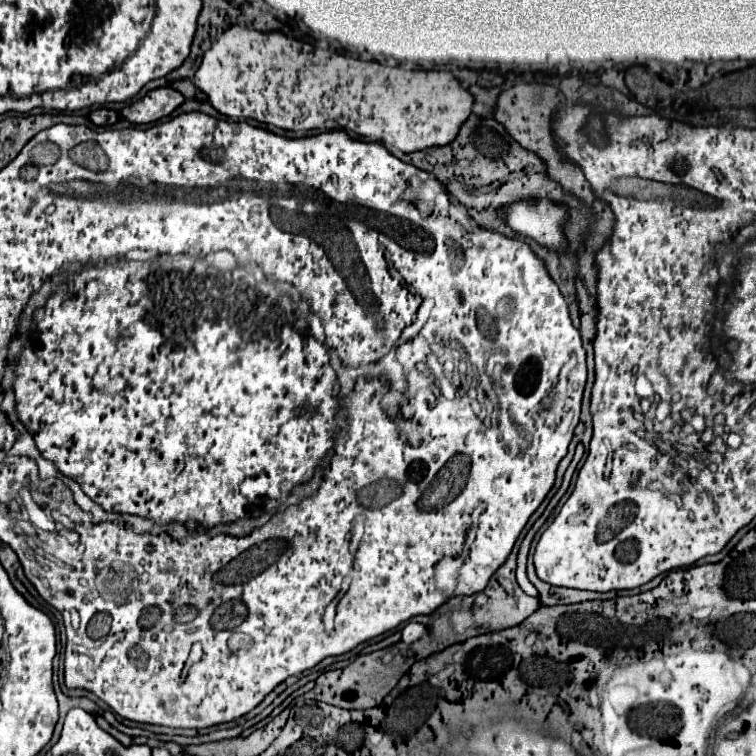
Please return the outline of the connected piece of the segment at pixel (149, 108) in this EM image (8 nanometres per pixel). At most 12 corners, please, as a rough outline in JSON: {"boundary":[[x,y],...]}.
{"boundary":[[154,89],[124,107],[120,117],[136,125],[168,117],[186,97]]}

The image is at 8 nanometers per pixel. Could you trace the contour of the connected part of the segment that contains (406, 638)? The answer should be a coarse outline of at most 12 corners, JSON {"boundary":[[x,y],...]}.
{"boundary":[[408,623],[402,629],[402,641],[414,643],[424,635],[424,627]]}

